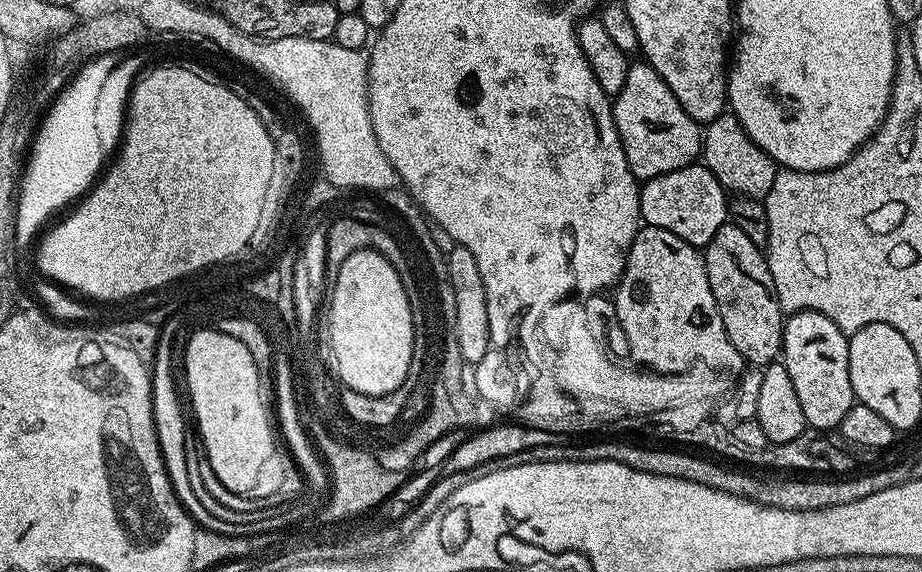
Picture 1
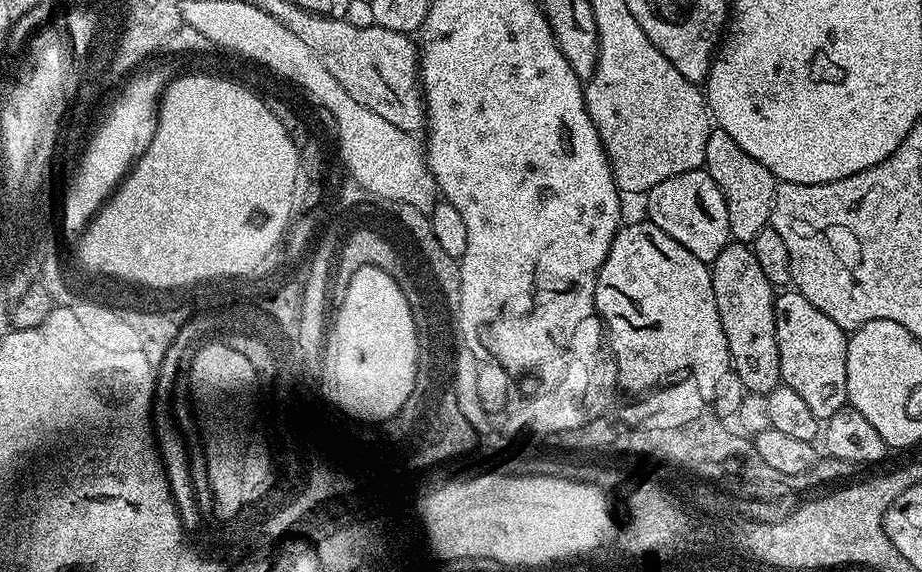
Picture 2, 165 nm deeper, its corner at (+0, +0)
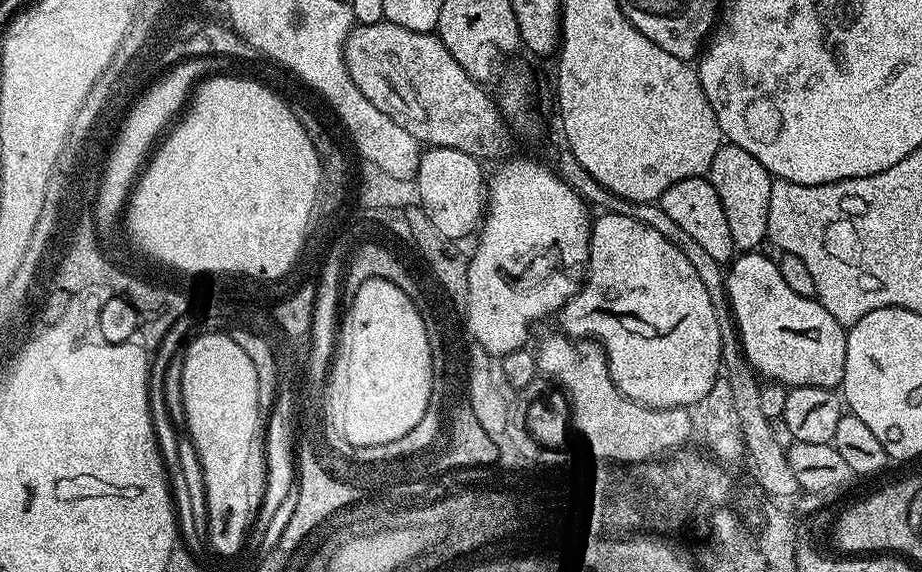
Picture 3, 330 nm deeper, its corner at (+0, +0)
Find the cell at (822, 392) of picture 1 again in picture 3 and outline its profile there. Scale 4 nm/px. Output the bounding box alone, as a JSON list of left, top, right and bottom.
[725,250,848,389]

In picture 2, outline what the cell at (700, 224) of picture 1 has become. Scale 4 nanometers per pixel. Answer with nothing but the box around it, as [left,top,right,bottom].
[646,168,732,265]

